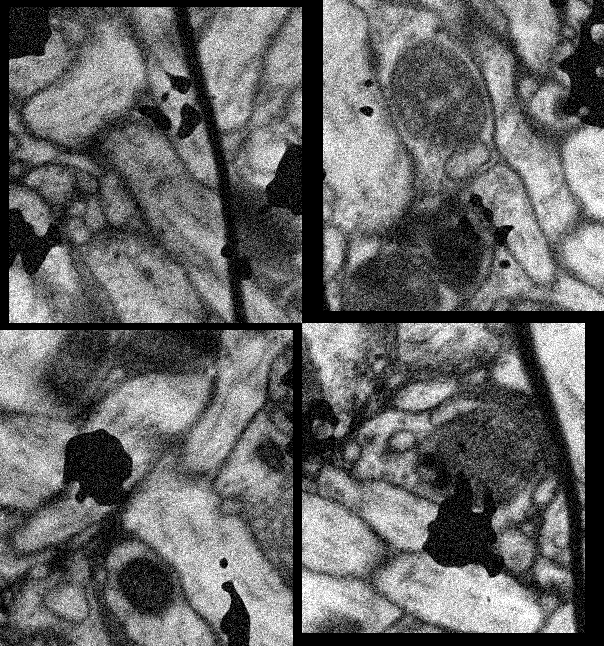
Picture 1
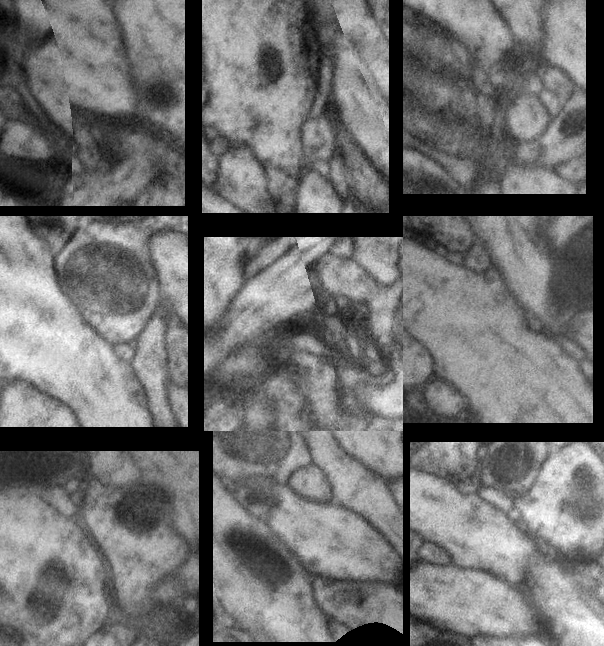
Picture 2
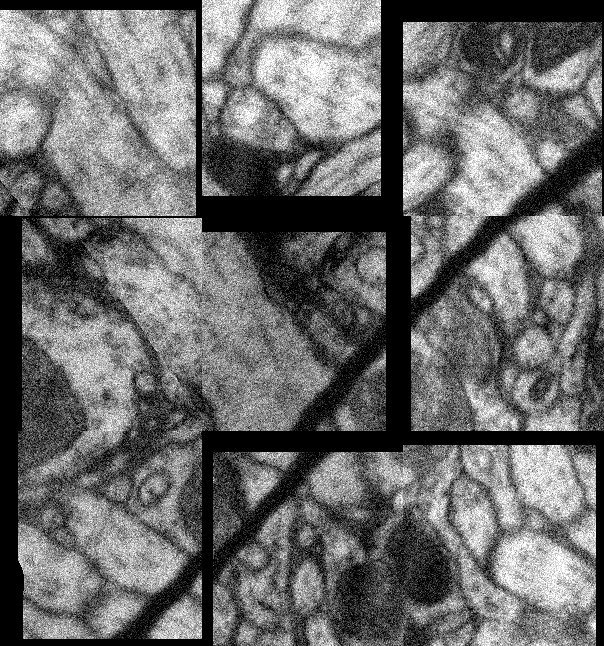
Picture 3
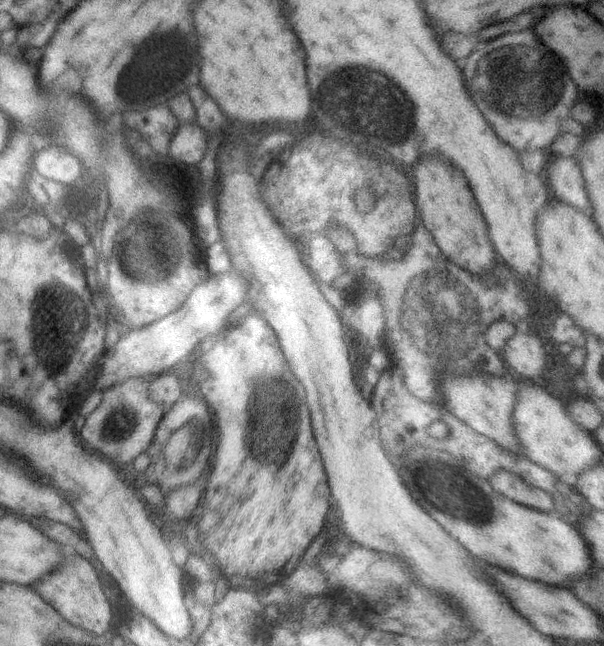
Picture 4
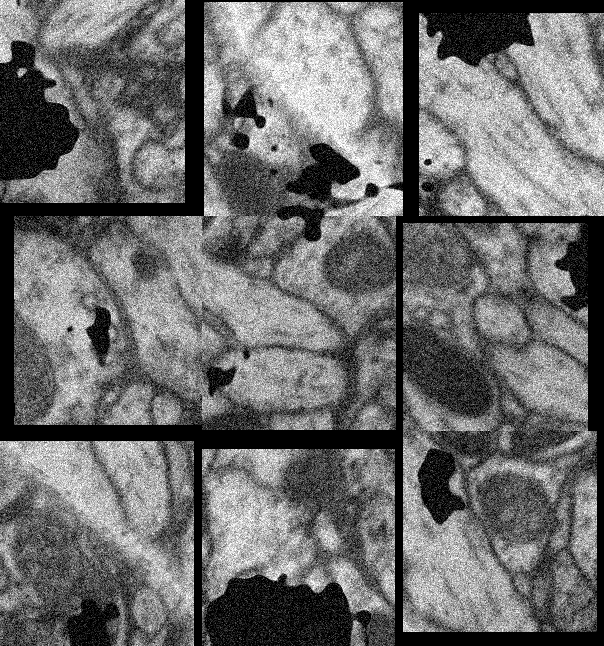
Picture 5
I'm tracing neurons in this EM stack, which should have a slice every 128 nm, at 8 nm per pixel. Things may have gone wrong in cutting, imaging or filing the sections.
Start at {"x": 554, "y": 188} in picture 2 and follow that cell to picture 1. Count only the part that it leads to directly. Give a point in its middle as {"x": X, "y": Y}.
{"x": 598, "y": 172}

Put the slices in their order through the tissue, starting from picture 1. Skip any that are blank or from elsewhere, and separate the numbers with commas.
1, 3, 5, 2, 4

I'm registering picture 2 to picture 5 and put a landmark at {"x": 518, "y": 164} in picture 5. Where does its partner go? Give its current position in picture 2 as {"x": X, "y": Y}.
{"x": 494, "y": 362}

